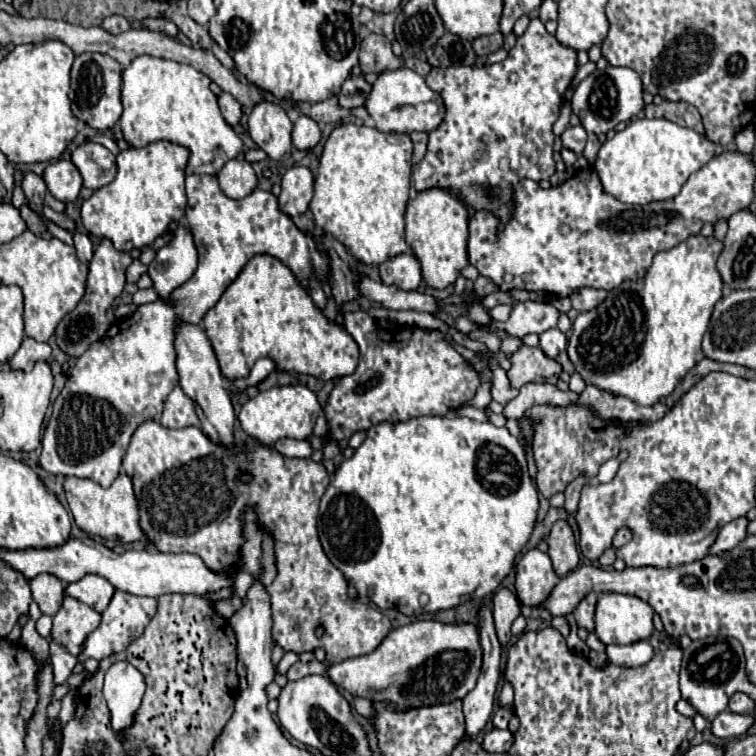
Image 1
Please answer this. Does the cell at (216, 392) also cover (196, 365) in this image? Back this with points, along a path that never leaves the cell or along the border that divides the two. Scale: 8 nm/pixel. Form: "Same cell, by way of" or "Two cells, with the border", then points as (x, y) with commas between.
Same cell, by way of (213, 391)

